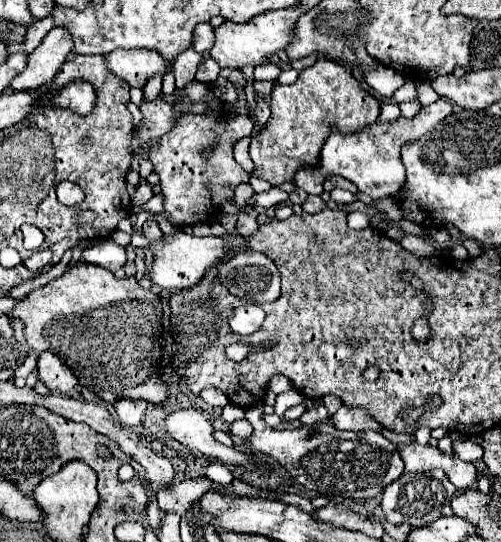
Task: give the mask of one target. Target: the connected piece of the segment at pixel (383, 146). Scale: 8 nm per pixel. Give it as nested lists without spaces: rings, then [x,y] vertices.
[[[439,99],[437,103],[431,103],[427,107],[421,107],[419,113],[411,119],[399,117],[393,123],[381,123],[377,121],[373,127],[365,127],[365,131],[355,135],[341,135],[333,131],[323,149],[321,149],[321,165],[313,169],[301,169],[295,175],[295,185],[299,189],[305,189],[311,195],[321,195],[323,181],[327,175],[341,175],[357,185],[357,189],[373,199],[395,195],[403,183],[405,183],[405,165],[401,163],[401,145],[409,139],[419,139],[425,133],[433,131],[437,123],[441,123],[445,117],[449,117],[453,111],[453,105],[449,101]]]

